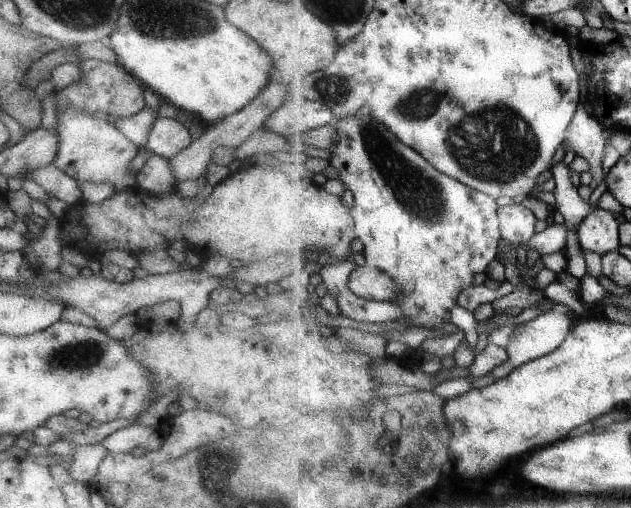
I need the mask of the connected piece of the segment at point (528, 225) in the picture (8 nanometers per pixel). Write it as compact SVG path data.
M520 203L500 207L501 231L504 239L515 245L527 243L539 231L541 222L536 214Z

